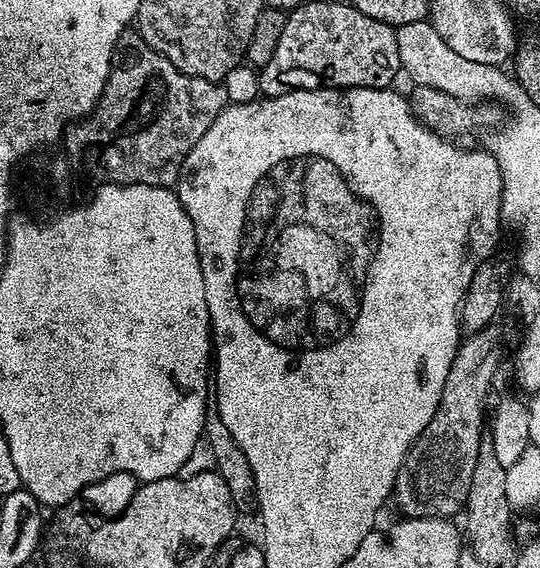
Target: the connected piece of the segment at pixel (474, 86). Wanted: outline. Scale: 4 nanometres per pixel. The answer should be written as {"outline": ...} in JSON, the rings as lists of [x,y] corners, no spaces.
{"outline":[[[418,20],[412,24],[401,24],[395,28],[397,38],[397,54],[399,66],[404,73],[412,76],[416,85],[445,91],[466,101],[478,101],[478,96],[493,97],[493,90],[497,87],[493,78],[496,69],[490,64],[469,62],[469,58],[461,58],[453,46],[449,46],[437,34],[437,30],[427,20]]]}

